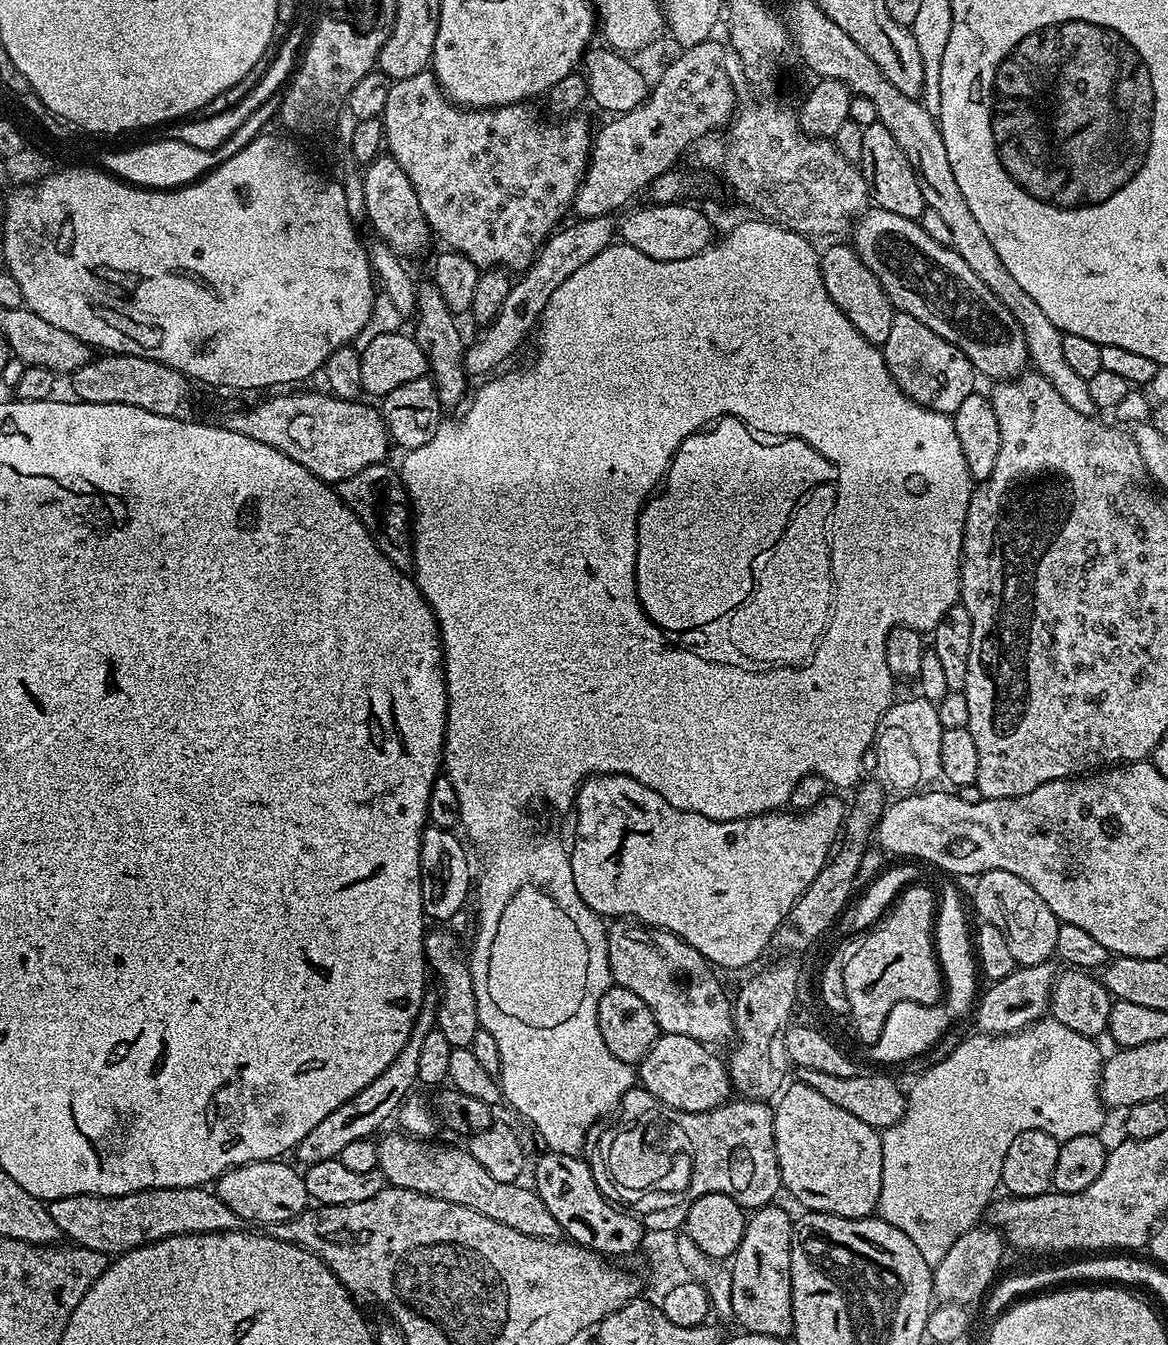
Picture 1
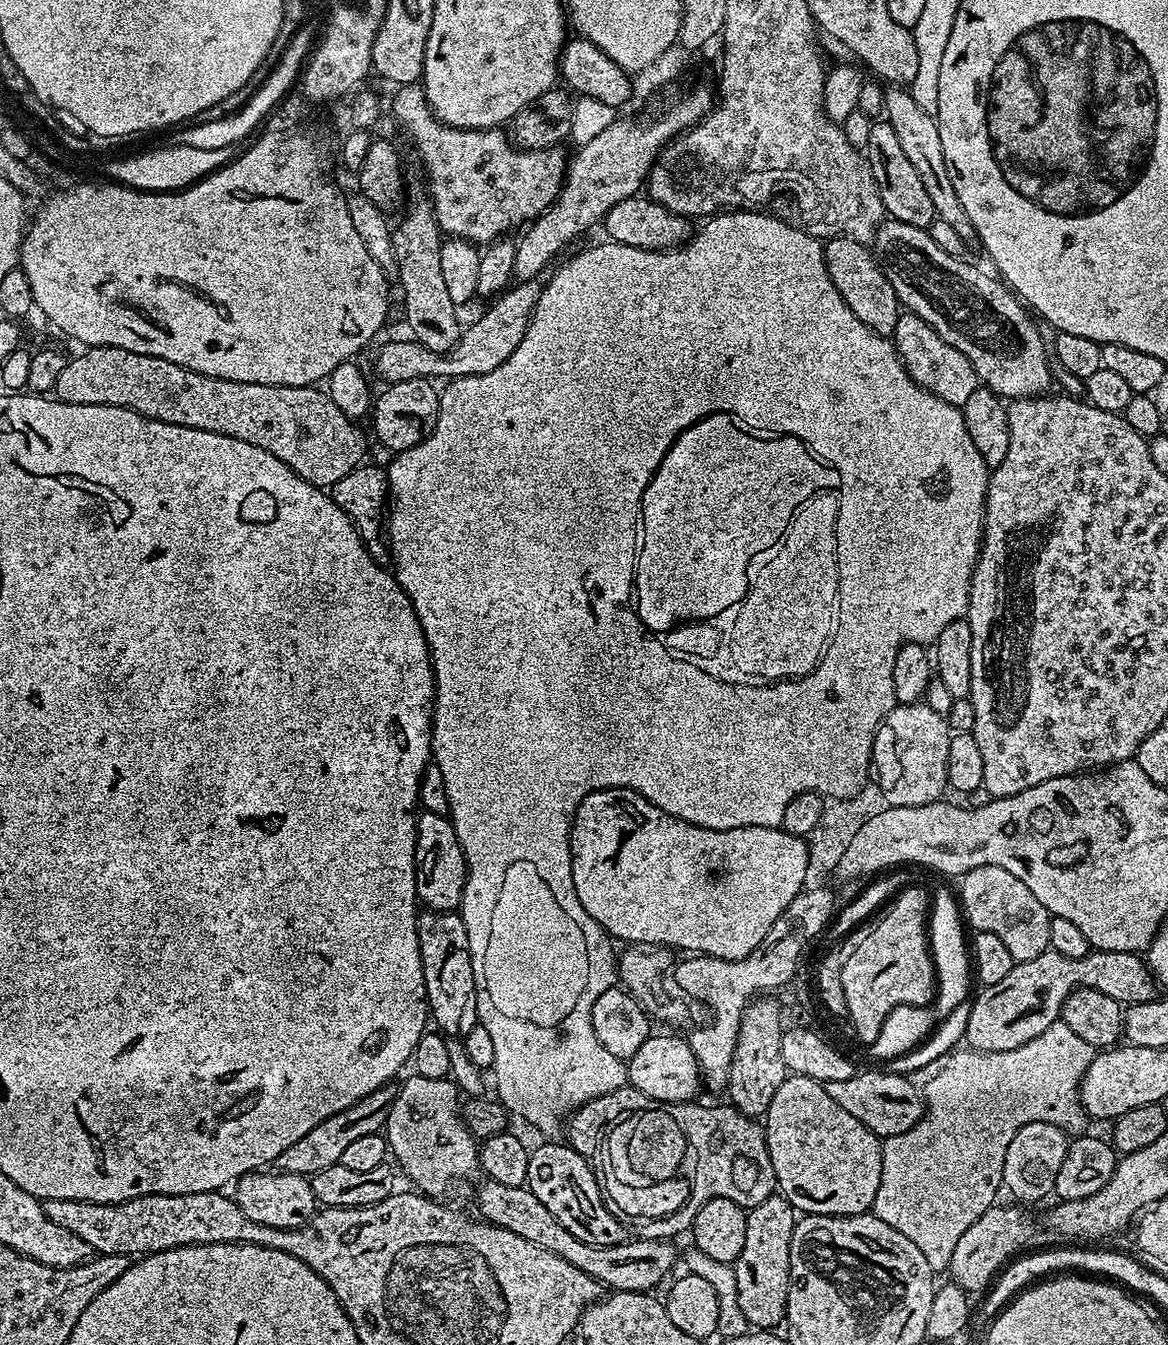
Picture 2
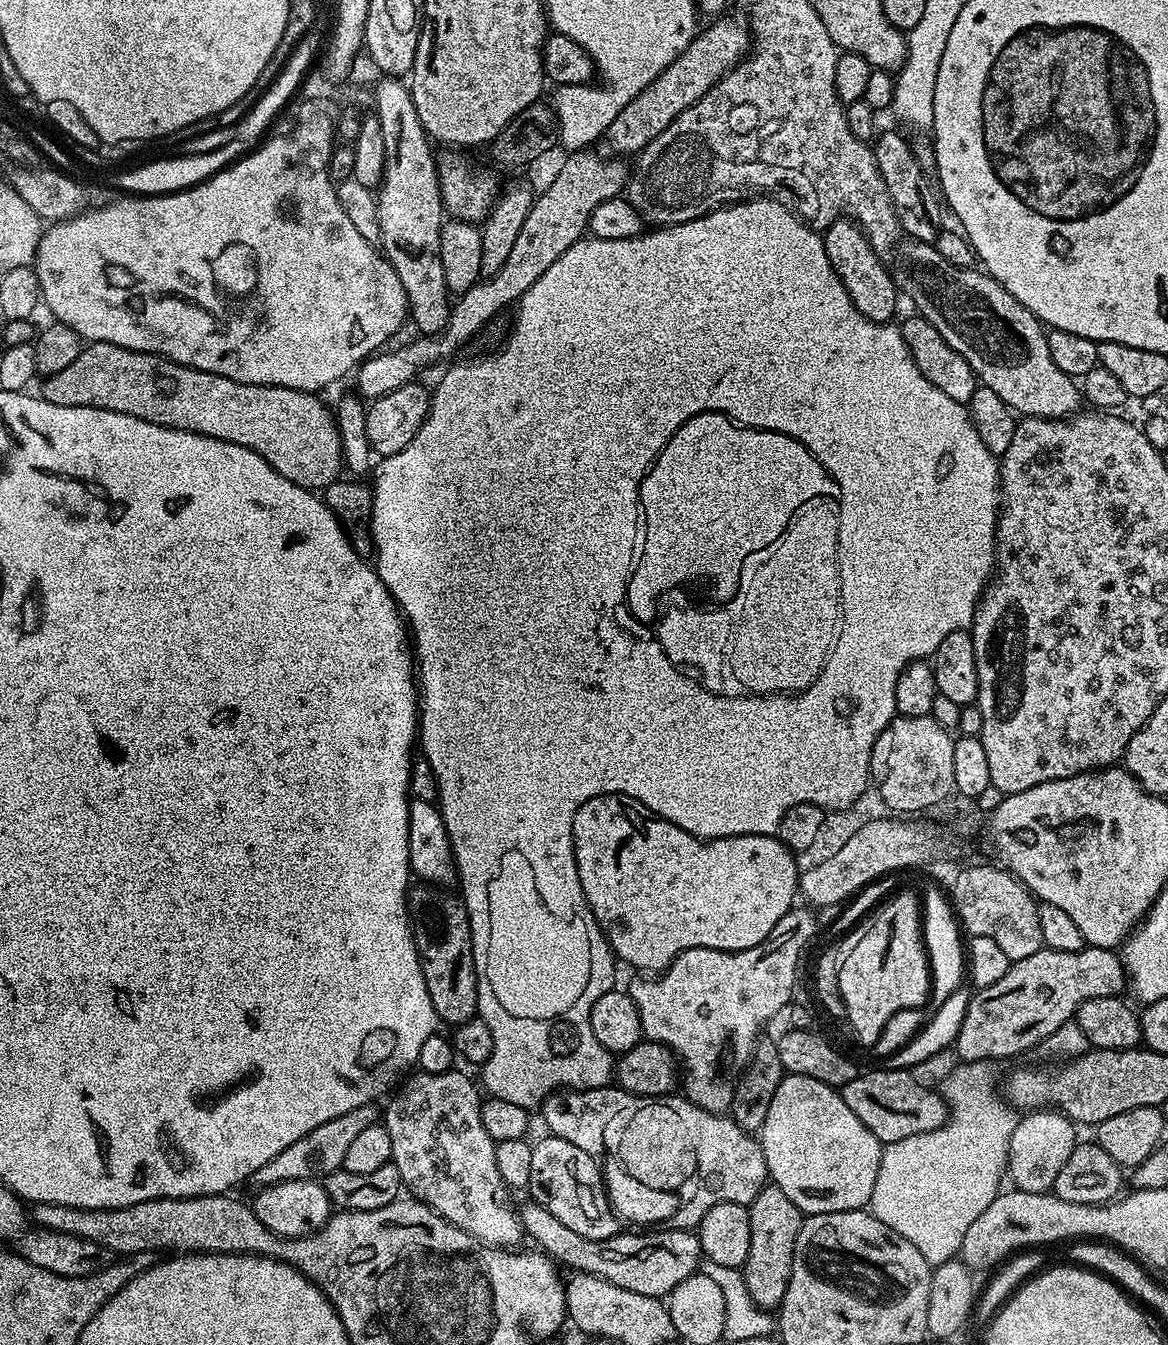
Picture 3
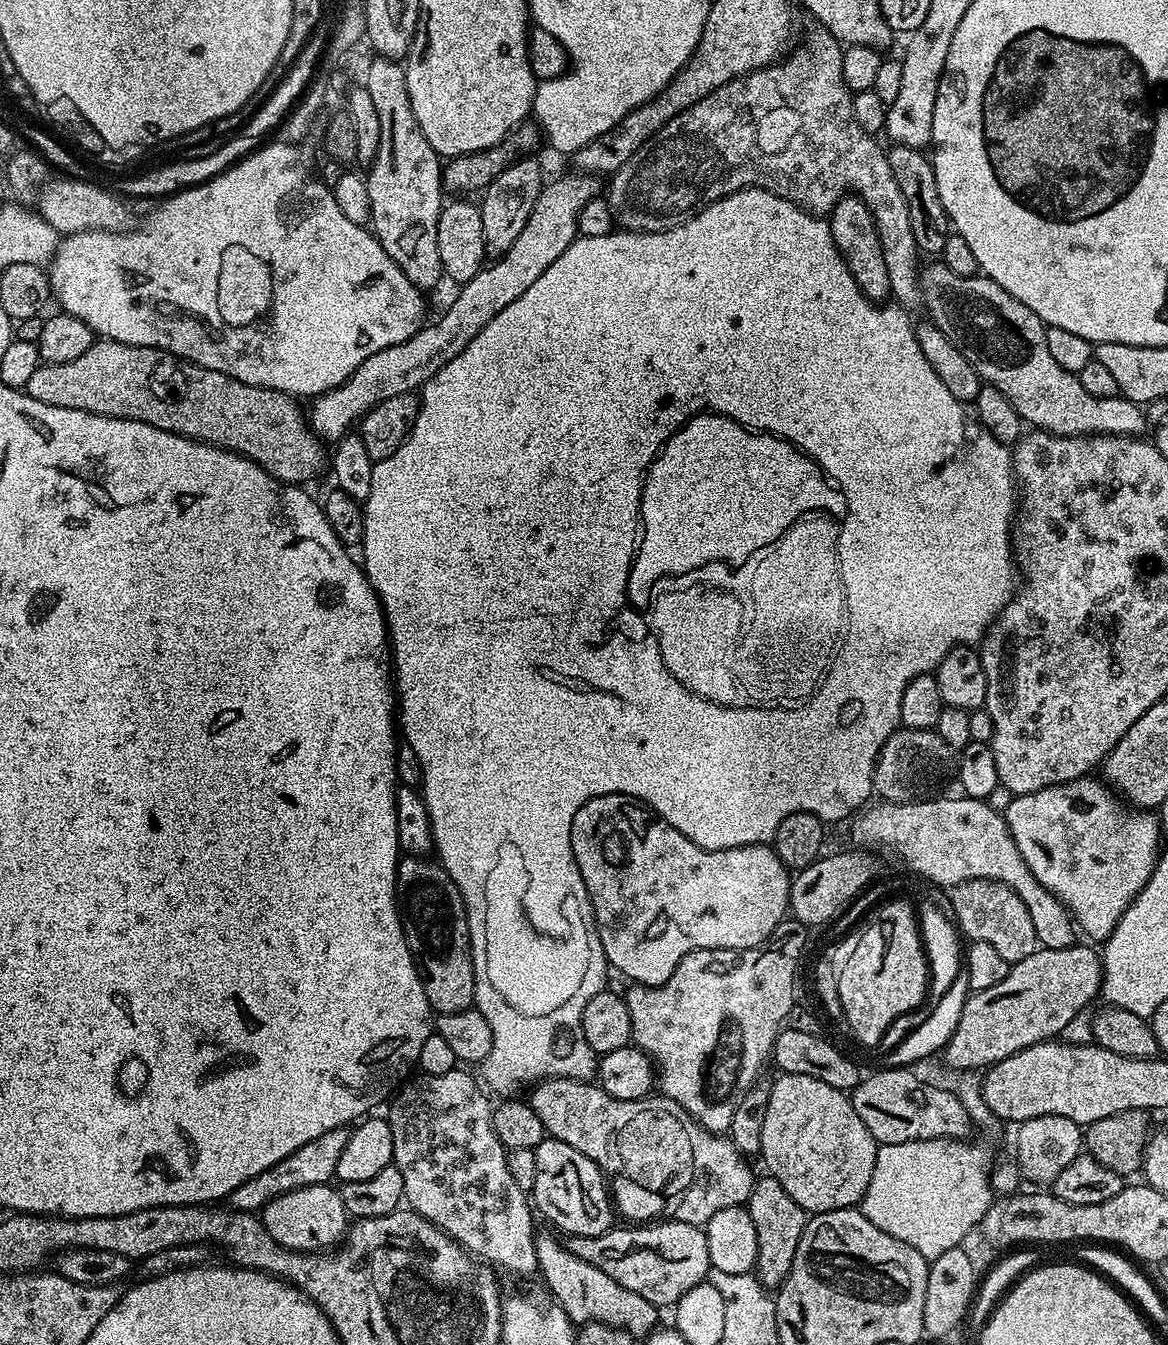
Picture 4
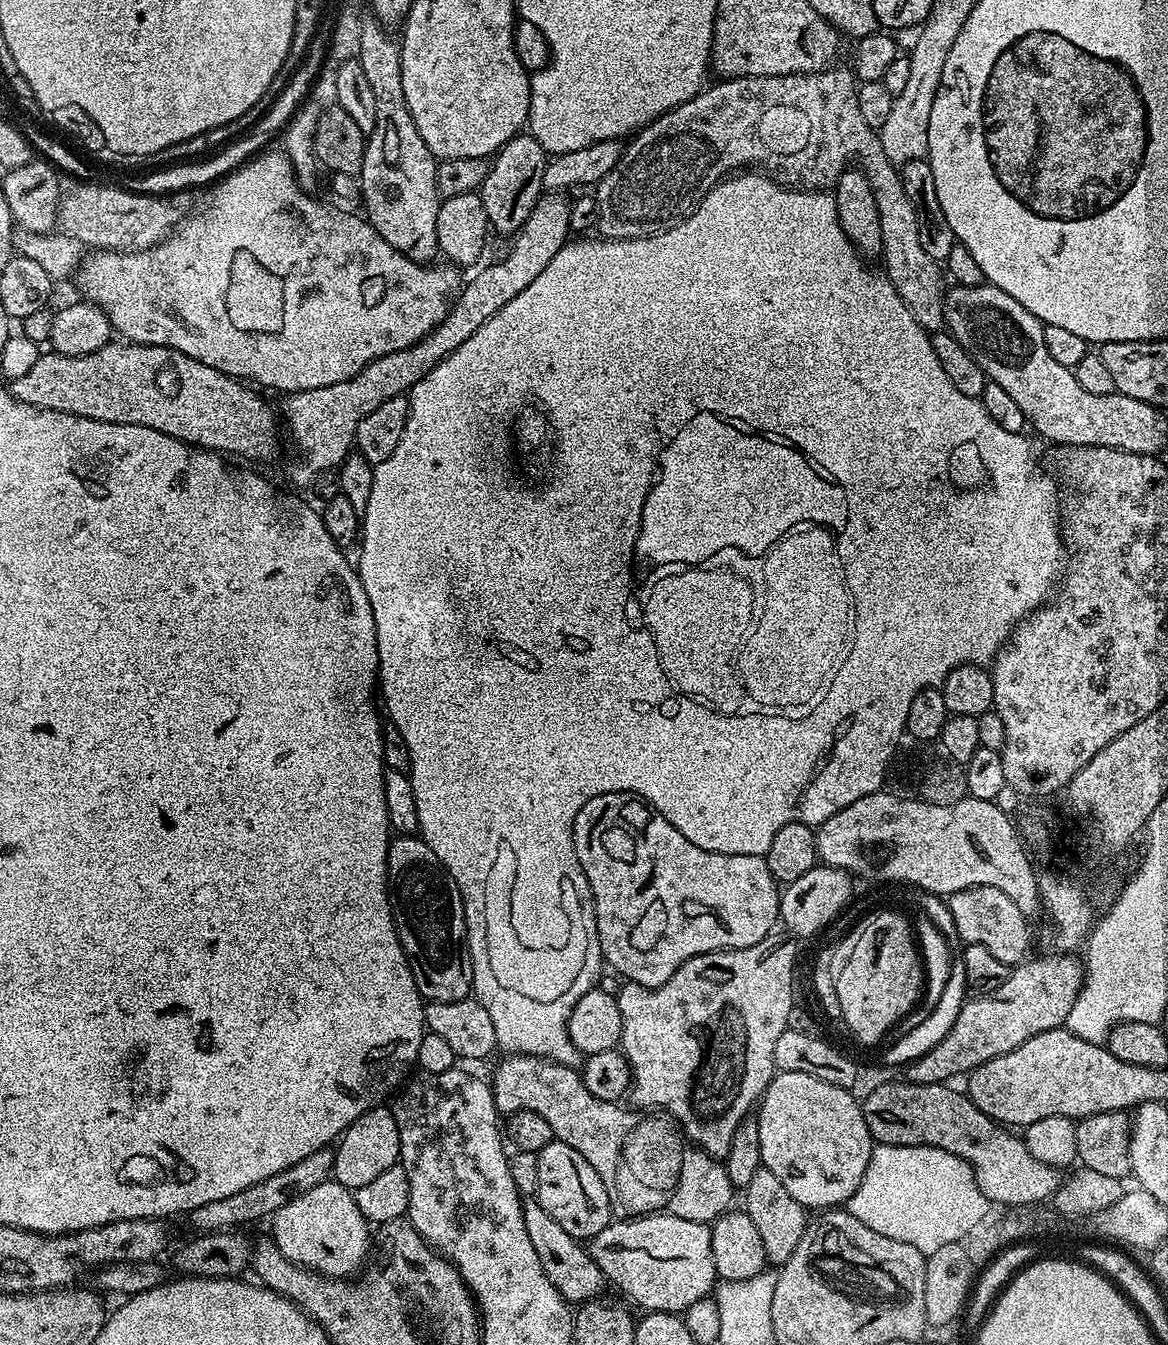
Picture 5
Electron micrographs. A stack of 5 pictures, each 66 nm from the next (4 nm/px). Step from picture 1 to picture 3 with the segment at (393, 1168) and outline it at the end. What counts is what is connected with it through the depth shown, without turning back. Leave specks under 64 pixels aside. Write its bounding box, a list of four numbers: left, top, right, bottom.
[518,1202,701,1298]

